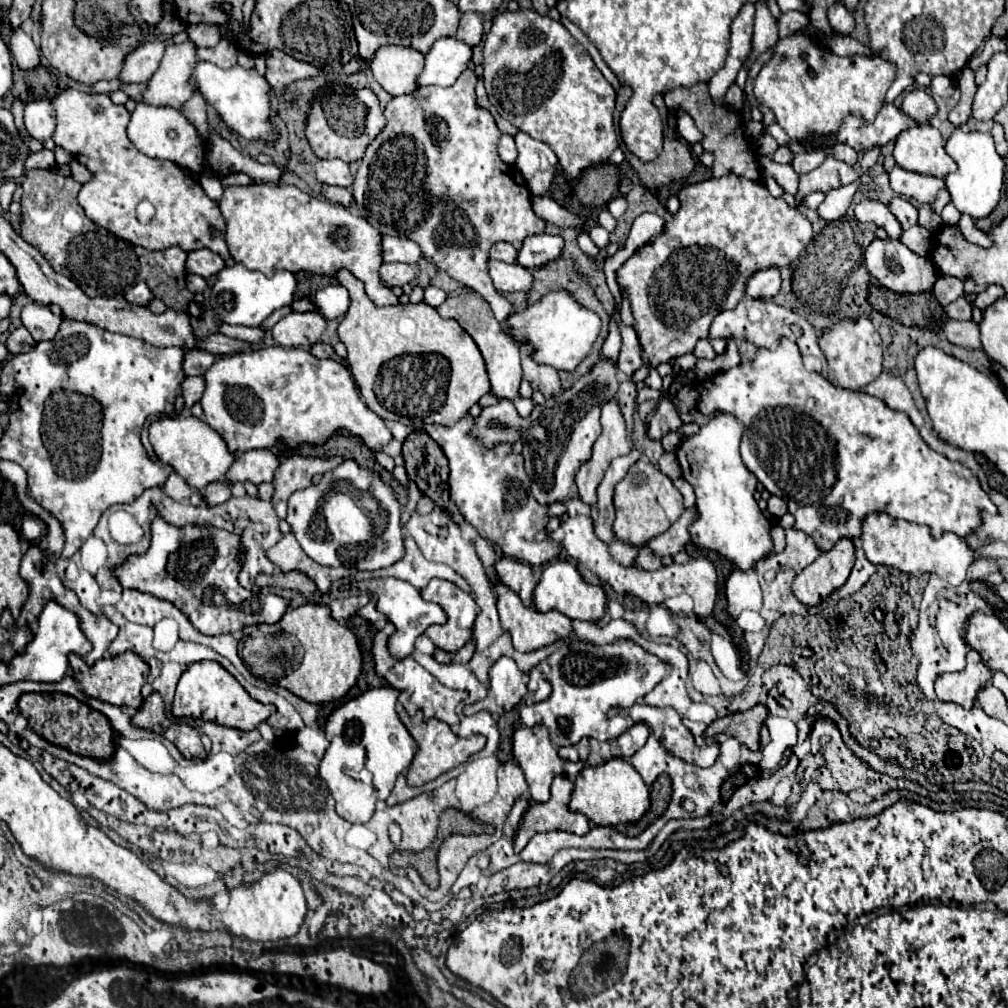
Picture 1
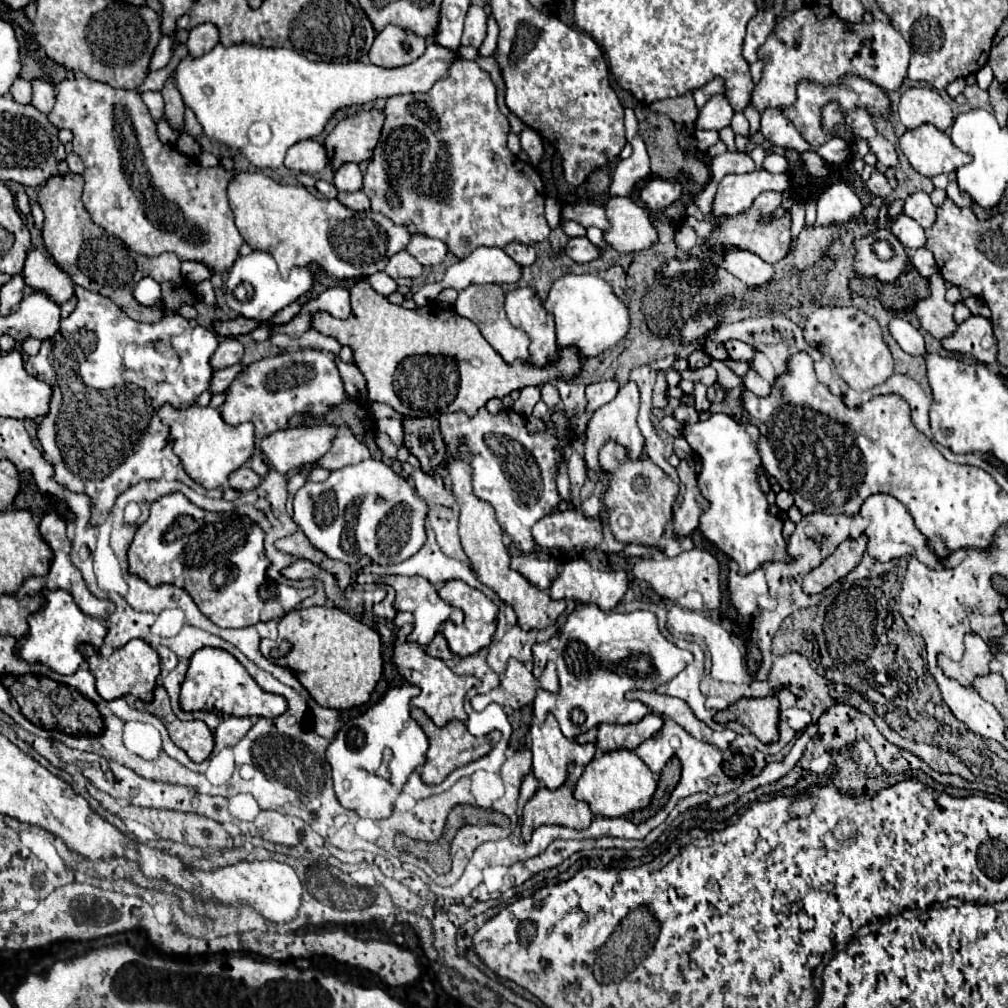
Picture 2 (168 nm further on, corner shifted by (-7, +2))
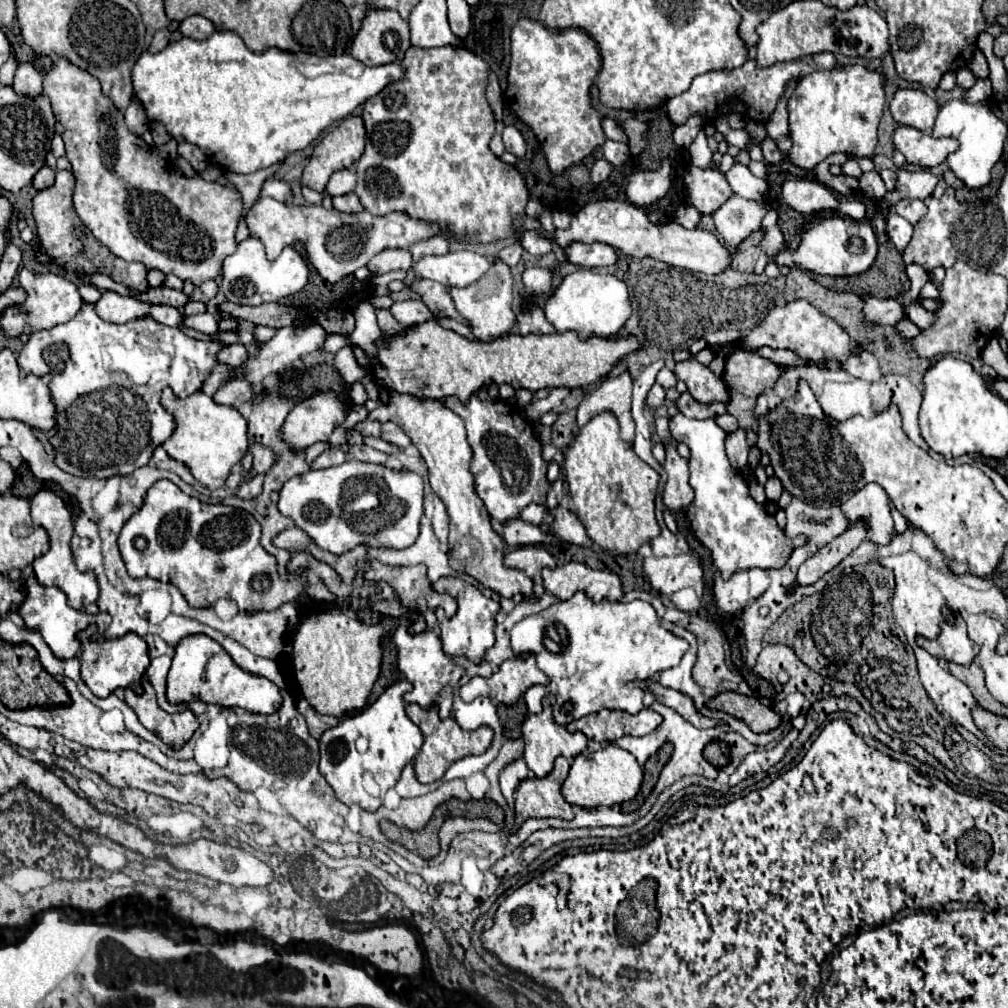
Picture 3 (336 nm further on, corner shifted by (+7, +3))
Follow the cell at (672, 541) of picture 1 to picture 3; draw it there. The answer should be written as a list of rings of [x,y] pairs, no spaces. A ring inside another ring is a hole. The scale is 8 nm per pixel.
[[[675,444],[665,446],[665,450],[667,450],[667,460],[665,460],[663,468],[669,478],[667,478],[665,492],[663,492],[663,504],[667,506],[667,510],[671,510],[675,514],[679,510],[685,510],[685,506],[689,506],[693,502],[693,488],[689,484],[687,460],[683,460],[677,454]]]

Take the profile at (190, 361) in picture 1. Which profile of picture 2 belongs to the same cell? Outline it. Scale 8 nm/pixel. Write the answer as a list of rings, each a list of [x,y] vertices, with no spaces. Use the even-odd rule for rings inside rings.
[[[225,339],[223,343],[219,343],[215,355],[211,357],[211,365],[213,369],[225,369],[239,363],[241,357],[243,357],[243,345],[235,339]]]

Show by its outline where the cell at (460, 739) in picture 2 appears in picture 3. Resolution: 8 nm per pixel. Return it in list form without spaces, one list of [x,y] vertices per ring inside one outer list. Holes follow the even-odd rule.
[[[407,704],[405,710],[407,710],[407,716],[411,718],[411,722],[417,724],[417,726],[421,728],[423,736],[425,736],[423,748],[421,748],[421,752],[415,756],[415,776],[417,776],[417,780],[423,782],[423,784],[429,784],[429,782],[439,780],[453,762],[457,762],[457,760],[461,760],[461,758],[465,758],[465,756],[483,754],[483,752],[489,748],[491,740],[493,740],[493,730],[491,730],[489,726],[481,726],[481,728],[477,728],[477,730],[473,730],[473,732],[463,732],[453,718],[441,720],[439,714],[437,714],[437,708],[433,708],[433,710],[423,710],[423,708],[417,706],[417,704]]]

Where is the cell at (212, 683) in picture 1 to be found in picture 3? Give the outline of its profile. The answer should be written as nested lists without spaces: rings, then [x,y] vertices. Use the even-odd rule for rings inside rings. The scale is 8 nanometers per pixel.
[[[203,634],[187,636],[175,646],[173,664],[167,678],[167,700],[171,704],[201,700],[219,708],[243,708],[253,714],[273,714],[281,706],[281,694],[273,682],[243,672],[215,640]]]

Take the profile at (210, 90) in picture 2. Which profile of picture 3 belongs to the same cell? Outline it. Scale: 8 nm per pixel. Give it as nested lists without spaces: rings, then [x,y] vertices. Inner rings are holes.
[[[213,32],[201,42],[181,38],[159,54],[143,52],[143,56],[133,66],[133,94],[147,110],[147,118],[161,120],[177,142],[197,144],[211,162],[227,168],[229,172],[251,174],[281,162],[289,152],[307,148],[331,122],[343,120],[359,104],[381,92],[385,86],[403,80],[405,76],[401,62],[365,66],[349,54],[331,56],[329,60],[339,60],[339,68],[307,78],[297,64],[321,64],[323,58],[313,54],[291,54],[279,48],[251,52],[239,34]]]

